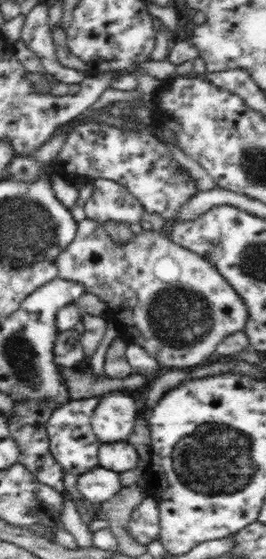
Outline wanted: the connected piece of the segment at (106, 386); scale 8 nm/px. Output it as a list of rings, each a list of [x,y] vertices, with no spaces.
[[[61,367],[60,374],[68,386],[68,395],[71,399],[88,399],[94,396],[103,396],[108,392],[121,392],[122,389],[136,389],[146,381],[149,374],[130,373],[122,378],[110,378],[108,375],[97,377],[80,373],[79,369]]]

